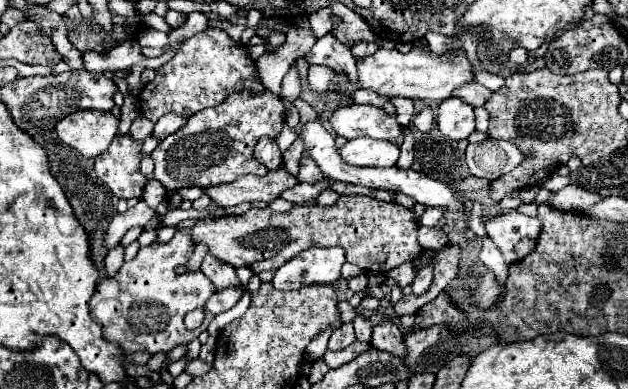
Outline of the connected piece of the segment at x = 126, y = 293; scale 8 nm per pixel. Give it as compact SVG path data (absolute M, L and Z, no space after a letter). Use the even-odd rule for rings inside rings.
M179 229L169 243L151 243L141 247L135 259L125 261L113 277L99 281L89 301L89 309L91 317L97 317L97 321L103 325L103 335L107 341L115 341L127 353L143 349L149 353L169 353L181 343L191 343L207 329L213 313L205 309L205 303L215 293L215 287L201 271L177 271L179 267L187 265L193 249L195 243L191 241L191 229ZM199 307L205 309L203 325L195 331L187 331L183 317Z

